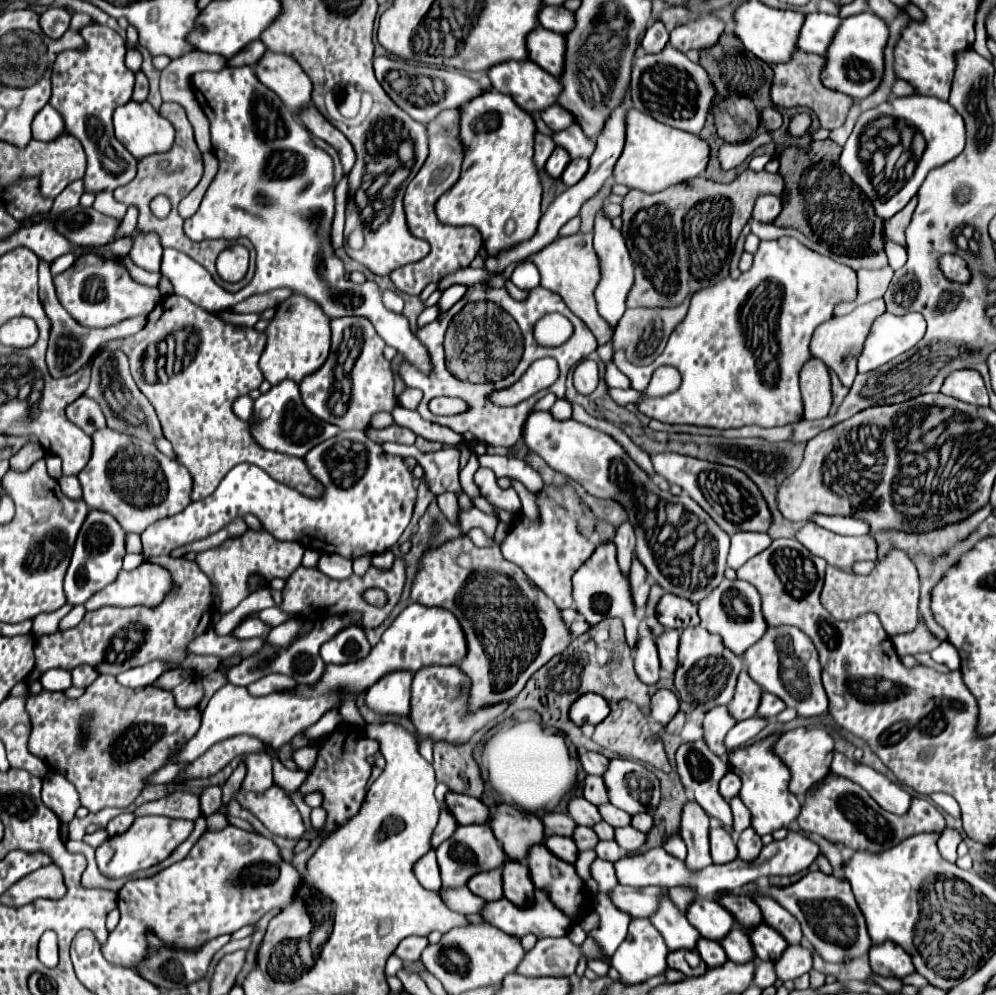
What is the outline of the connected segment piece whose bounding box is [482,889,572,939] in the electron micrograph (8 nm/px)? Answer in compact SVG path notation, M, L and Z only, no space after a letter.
M538 889L534 905L526 909L514 907L508 899L500 899L488 903L482 915L490 925L516 937L524 937L528 933L534 933L538 939L562 937L572 925L572 921L554 903L550 903L548 895Z

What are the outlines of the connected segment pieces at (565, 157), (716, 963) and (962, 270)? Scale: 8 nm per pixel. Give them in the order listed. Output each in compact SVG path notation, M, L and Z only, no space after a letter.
M556 147L556 149L554 149L554 155L550 155L550 159L548 159L546 173L548 173L550 177L554 177L554 179L560 179L562 173L564 173L564 169L568 167L568 163L570 163L568 151L562 149L562 147Z
M702 937L698 941L698 953L708 967L720 967L726 963L726 953L718 941L710 941L710 939Z
M944 255L940 259L940 267L948 279L954 279L958 283L968 283L968 279L970 279L966 261L958 255Z

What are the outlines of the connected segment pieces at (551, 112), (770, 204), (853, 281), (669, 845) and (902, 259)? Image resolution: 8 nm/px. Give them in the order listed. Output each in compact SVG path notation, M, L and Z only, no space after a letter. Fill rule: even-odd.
M552 105L552 107L544 109L544 111L540 113L540 117L542 117L542 121L544 121L552 131L564 131L564 129L568 129L570 125L576 125L576 123L578 123L576 115L570 113L568 109L560 107L560 105Z
M762 195L756 199L752 219L760 221L760 223L774 223L774 219L780 215L780 211L782 211L782 201L778 197Z
M782 237L776 241L762 241L754 255L750 271L742 273L736 281L724 279L706 291L698 291L692 301L688 315L674 329L668 339L664 353L650 365L638 367L628 363L624 351L614 355L616 367L630 377L632 389L644 389L652 377L652 371L660 365L672 365L682 375L682 385L660 399L644 399L638 409L652 419L664 423L692 423L716 429L760 425L776 427L800 421L804 415L804 403L798 387L798 371L806 361L812 359L809 345L814 330L832 317L834 307L842 301L853 301L857 295L857 274L846 265L832 261L808 247L794 237Z
M670 837L670 839L664 843L664 849L666 849L668 853L672 853L674 857L678 857L678 859L686 859L686 845L684 845L684 841L682 841L680 837Z
M883 232L884 250L888 258L890 266L894 269L900 269L907 261L907 252L901 245L892 243Z

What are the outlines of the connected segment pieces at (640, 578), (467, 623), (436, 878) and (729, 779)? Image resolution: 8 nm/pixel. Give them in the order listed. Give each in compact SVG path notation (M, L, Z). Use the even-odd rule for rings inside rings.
M634 557L632 569L630 569L630 587L632 587L636 607L642 607L646 603L646 597L648 597L648 591L650 591L650 579L648 577L650 575L648 575L646 567L638 561L638 557Z
M460 537L438 549L430 549L422 563L424 565L412 587L412 599L428 607L446 607L458 615L470 643L470 653L460 663L462 671L472 679L470 709L478 709L486 703L498 703L498 699L514 699L546 661L564 653L570 645L572 635L560 609L534 583L530 583L520 567L506 561L500 549L480 549L468 537Z
M430 849L426 855L422 855L422 857L414 863L414 875L416 875L416 879L418 879L426 889L438 891L438 887L442 887L434 849Z
M726 773L726 777L720 781L720 793L728 801L740 793L740 787L742 787L742 781L734 773Z

